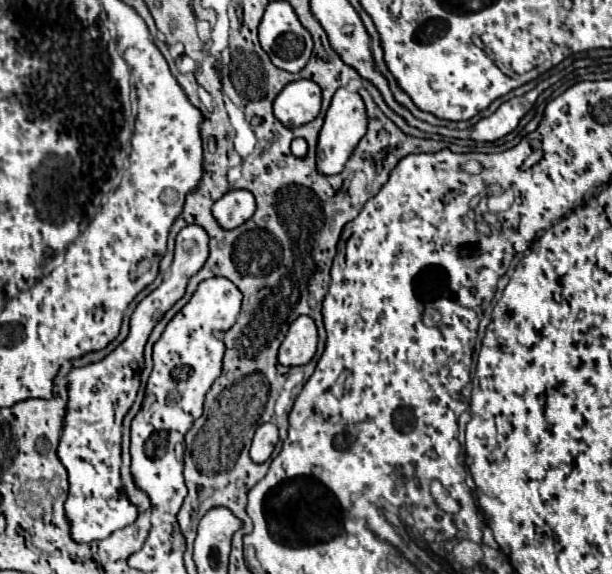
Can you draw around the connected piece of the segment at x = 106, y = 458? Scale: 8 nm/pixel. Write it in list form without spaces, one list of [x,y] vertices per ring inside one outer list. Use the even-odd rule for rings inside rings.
[[[189,225],[179,231],[175,239],[175,257],[171,277],[165,279],[153,293],[149,293],[131,315],[129,337],[103,361],[87,367],[71,369],[67,377],[67,407],[63,417],[61,441],[57,457],[69,475],[69,497],[65,501],[65,515],[71,523],[71,539],[75,543],[91,543],[109,537],[115,529],[127,527],[137,519],[137,507],[129,503],[121,489],[121,423],[135,401],[139,389],[139,373],[143,365],[143,347],[155,323],[171,305],[183,297],[187,281],[203,267],[209,255],[209,237],[197,227]]]

